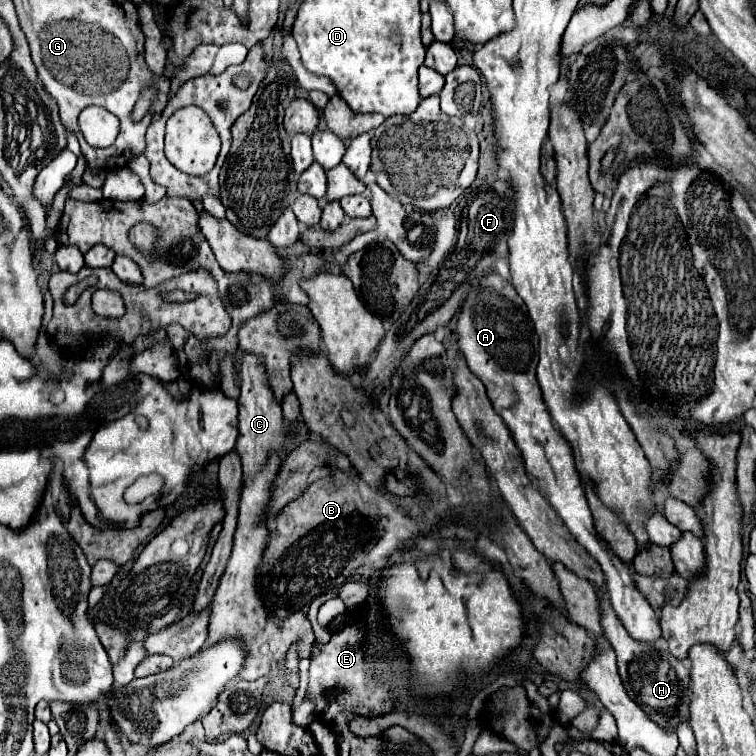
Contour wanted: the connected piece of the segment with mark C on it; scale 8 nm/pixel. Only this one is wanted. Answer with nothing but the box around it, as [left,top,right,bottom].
[205,355,315,681]

